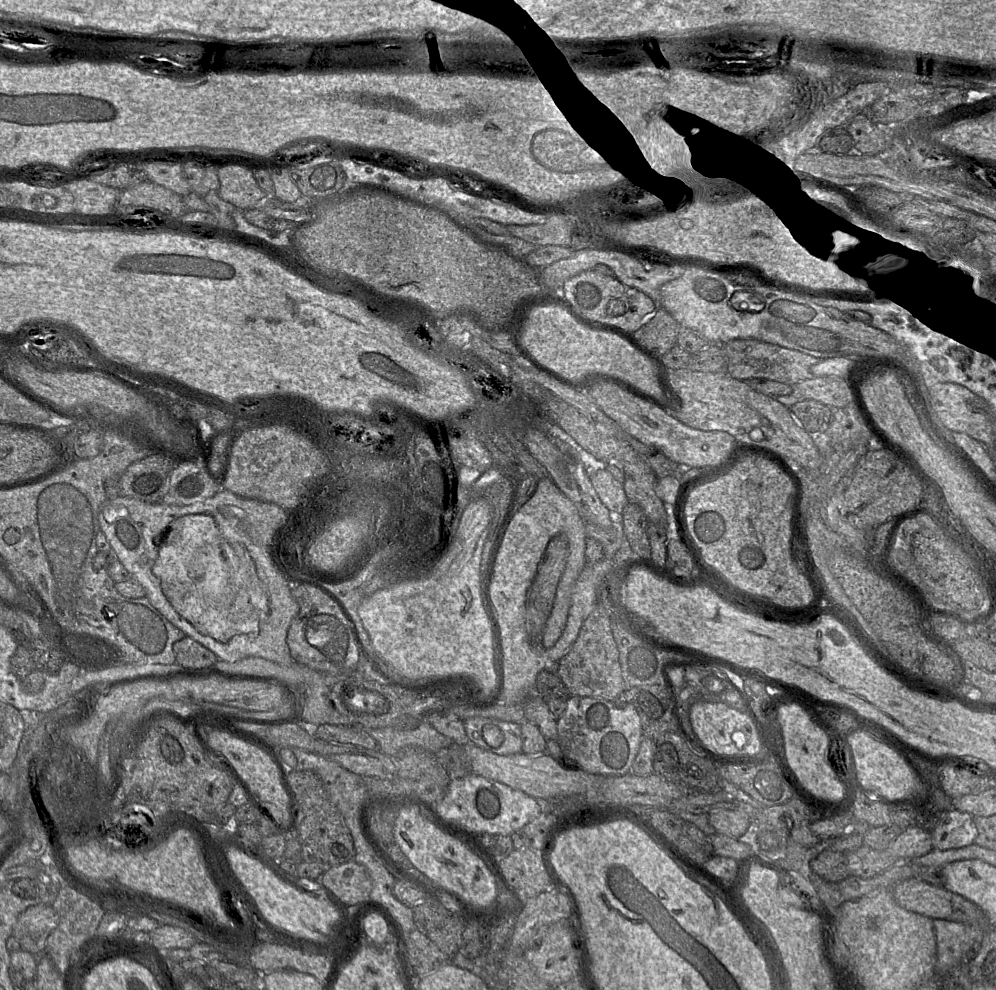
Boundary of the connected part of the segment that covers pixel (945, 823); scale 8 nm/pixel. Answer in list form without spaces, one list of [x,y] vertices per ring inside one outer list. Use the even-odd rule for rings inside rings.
[[[955,808],[945,812],[931,831],[934,849],[948,850],[975,843],[977,828],[974,816]]]

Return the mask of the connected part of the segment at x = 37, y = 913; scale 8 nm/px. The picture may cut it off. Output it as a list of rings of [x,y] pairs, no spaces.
[[[38,903],[19,915],[12,936],[20,943],[22,950],[42,955],[49,934],[58,924],[59,915],[52,905]]]

